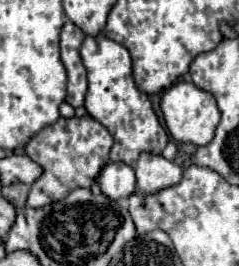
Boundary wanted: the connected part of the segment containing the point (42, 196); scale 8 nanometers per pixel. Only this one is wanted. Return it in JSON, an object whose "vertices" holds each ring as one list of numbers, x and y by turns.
{"vertices":[[91,115,71,119,61,117,55,123,41,129,25,145,25,153,43,167,41,177,31,185,27,205,43,207,49,205,51,201,59,201,59,197,65,197,73,187,91,187,99,177,101,169,105,167,105,163,109,163,111,147,113,147,111,133]]}

